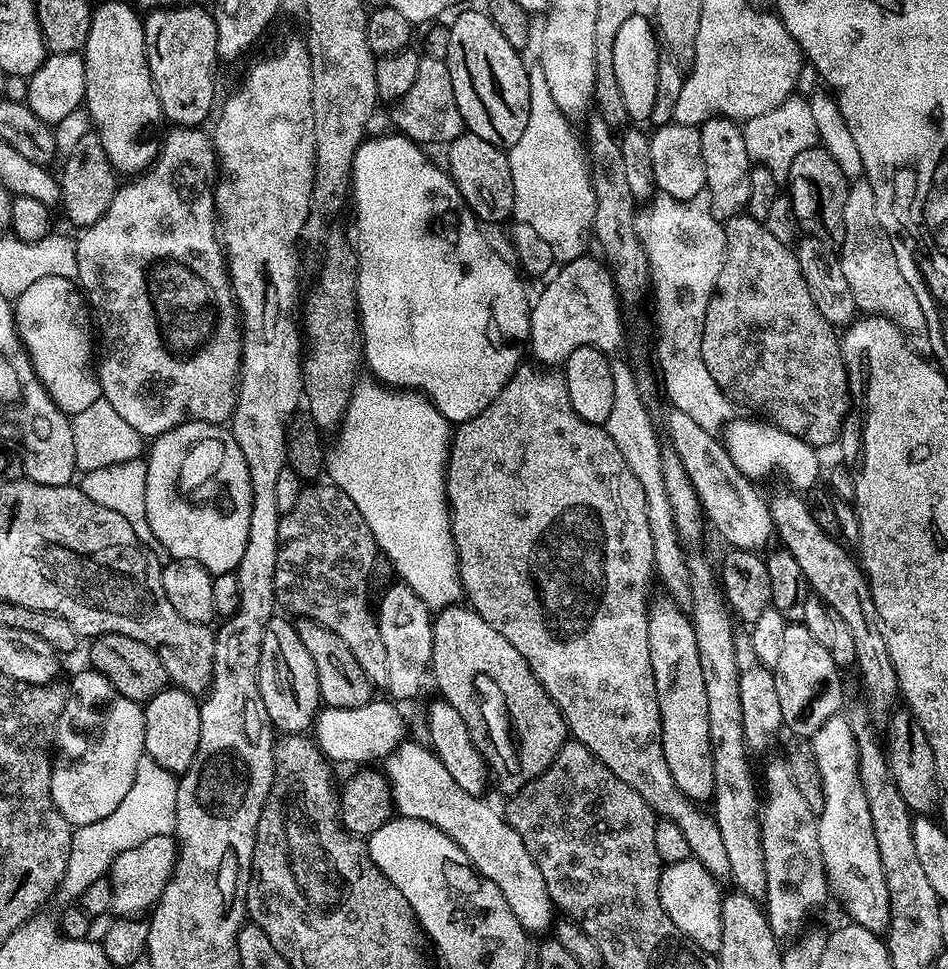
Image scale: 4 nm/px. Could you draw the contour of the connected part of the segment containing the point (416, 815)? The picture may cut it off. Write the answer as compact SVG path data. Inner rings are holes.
M402 742L386 758L387 764L395 811L405 820L420 820L445 832L468 855L473 868L502 890L525 932L548 932L554 924L554 905L548 897L546 882L542 882L542 870L538 870L522 838L518 838L503 815L480 800L484 798L462 790L431 747L423 743Z

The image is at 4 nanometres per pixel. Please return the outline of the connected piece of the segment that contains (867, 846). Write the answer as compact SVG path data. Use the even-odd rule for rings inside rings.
M847 715L830 718L810 739L824 791L824 808L816 822L824 870L833 891L848 902L851 919L870 932L883 933L888 926L890 898L886 890L886 874L882 874L878 841L874 839L874 825L870 823L870 806L866 794L862 794L862 782L858 778L856 739Z

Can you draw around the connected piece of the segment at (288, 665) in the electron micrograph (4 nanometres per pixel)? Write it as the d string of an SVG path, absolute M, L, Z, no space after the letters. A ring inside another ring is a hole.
M280 614L273 615L264 628L260 655L260 693L262 702L266 702L266 714L270 714L272 727L280 734L307 733L315 725L322 708L314 658L310 658L306 646L302 646L302 638L298 638L295 623L291 619L283 620Z

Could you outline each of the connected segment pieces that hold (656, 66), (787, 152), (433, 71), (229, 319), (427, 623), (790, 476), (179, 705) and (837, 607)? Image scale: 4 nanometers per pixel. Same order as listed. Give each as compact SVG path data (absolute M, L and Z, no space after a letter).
M643 14L626 18L625 24L619 28L614 38L614 74L622 90L622 99L626 102L626 114L633 125L643 125L653 113L658 76L662 71L660 52L662 56L662 44L653 21L649 17L647 20Z
M796 94L775 106L774 110L743 121L742 131L749 156L759 165L768 168L779 182L788 180L790 166L794 166L794 158L798 158L802 150L810 150L818 144L818 126L814 126L814 117L807 99Z
M427 54L420 57L414 86L410 86L410 90L406 90L403 98L395 101L391 108L392 120L396 123L395 131L421 146L447 146L466 130L462 110L458 110L458 102L454 99L454 81L450 79L448 61Z
M176 126L171 129L173 132L168 137L163 137L162 143L159 145L155 160L144 169L143 172L133 175L129 184L121 183L117 187L114 198L110 202L110 206L106 210L106 214L102 214L102 218L98 218L98 222L94 222L89 228L83 229L79 233L80 237L75 237L76 256L77 256L77 274L75 279L78 281L78 287L84 293L85 301L90 309L91 315L94 317L95 327L98 329L98 375L100 378L100 390L102 396L108 400L109 404L114 406L114 410L118 412L119 417L123 421L128 422L130 426L138 432L143 438L155 438L161 436L163 432L168 432L172 428L176 428L179 424L184 424L188 420L201 420L207 424L223 425L225 422L231 421L232 414L236 410L236 397L238 393L238 385L240 382L240 374L244 363L244 334L242 331L242 316L238 311L236 303L236 293L232 291L232 278L228 275L228 262L226 259L226 248L222 243L221 237L218 235L218 188L216 192L216 170L218 172L218 153L211 135L208 136L200 126Z
M395 582L384 592L378 608L378 623L382 643L386 645L386 659L390 682L386 689L396 700L412 700L420 692L424 679L428 680L431 669L431 644L433 613L403 582Z
M748 418L752 420L733 419L725 429L722 441L724 447L727 448L730 458L734 462L734 466L738 466L738 470L744 476L749 478L757 478L756 476L764 476L767 472L777 468L786 479L789 480L791 487L796 490L812 490L817 487L816 479L820 476L820 460L817 449L811 444L802 442L802 438L794 438L794 434L786 434L774 424L761 422L756 418Z
M163 688L154 698L143 705L144 709L144 751L158 766L174 774L183 774L198 754L198 738L202 730L200 717L201 701L183 688Z
M787 491L776 492L767 497L775 535L778 540L780 536L784 543L781 545L790 554L794 554L798 566L802 566L802 574L806 574L809 589L824 601L846 629L848 639L854 646L854 664L855 667L860 667L860 680L864 683L865 694L868 695L867 703L873 709L884 708L892 699L897 699L898 685L894 666L890 662L890 650L886 650L886 638L880 629L874 598L868 589L868 578L857 561L848 557L845 545L839 539L828 536L826 530L822 530L822 526L814 522L807 499L799 491Z

